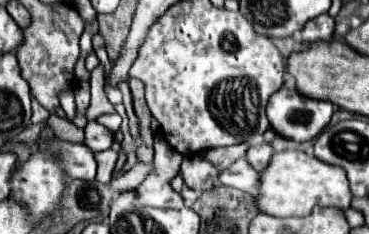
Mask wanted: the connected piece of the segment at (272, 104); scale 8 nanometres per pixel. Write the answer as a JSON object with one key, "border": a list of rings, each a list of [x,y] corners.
{"border":[[[294,87],[278,89],[266,107],[270,127],[278,135],[294,141],[308,141],[316,137],[330,123],[332,113],[332,103],[310,99]]]}

